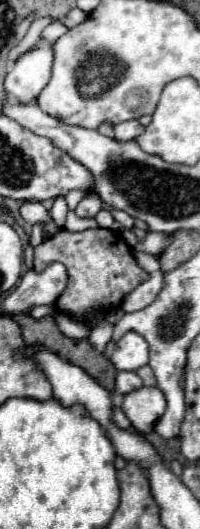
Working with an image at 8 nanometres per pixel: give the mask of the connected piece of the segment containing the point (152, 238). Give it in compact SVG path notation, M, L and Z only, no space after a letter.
M149 232L145 242L137 242L135 250L143 250L143 252L149 252L149 254L161 254L169 244L171 244L173 236L169 234L163 234L163 232Z

